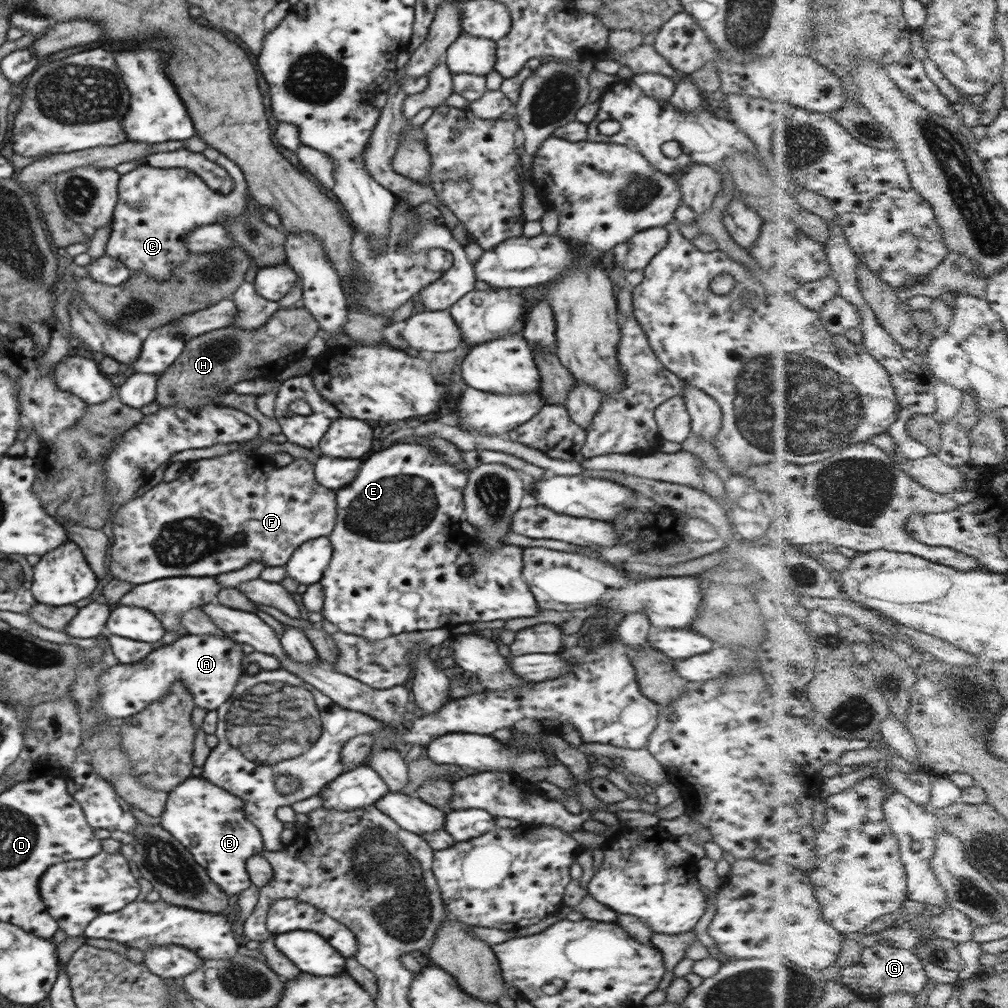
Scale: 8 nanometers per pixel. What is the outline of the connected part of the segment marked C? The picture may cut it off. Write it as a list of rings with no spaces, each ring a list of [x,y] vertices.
[[[207,146],[201,153],[226,170],[233,184],[230,193],[224,195],[212,191],[196,173],[188,169],[154,168],[146,162],[138,165],[119,180],[118,203],[106,244],[108,256],[121,260],[131,271],[141,270],[155,280],[166,280],[191,253],[184,246],[190,231],[206,224],[223,226],[225,220],[242,215],[249,192],[242,169],[215,148]]]

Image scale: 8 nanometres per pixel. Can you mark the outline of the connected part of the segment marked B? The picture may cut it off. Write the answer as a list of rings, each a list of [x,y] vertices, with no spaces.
[[[190,776],[176,786],[168,796],[161,825],[178,839],[206,869],[208,876],[234,901],[241,892],[250,888],[246,861],[265,848],[263,836],[256,825],[247,819],[245,804],[202,776]]]

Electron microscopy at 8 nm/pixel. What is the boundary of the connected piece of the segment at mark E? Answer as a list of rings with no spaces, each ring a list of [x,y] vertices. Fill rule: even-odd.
[[[418,442],[392,445],[386,450],[380,449],[373,455],[365,457],[354,480],[349,485],[336,491],[337,519],[335,527],[327,536],[331,542],[333,553],[329,565],[319,580],[325,596],[321,613],[328,622],[338,626],[339,630],[346,634],[363,636],[370,643],[374,643],[404,632],[410,634],[414,631],[453,627],[462,623],[526,618],[536,615],[541,610],[537,605],[535,596],[530,592],[529,586],[522,578],[523,548],[510,544],[502,544],[497,548],[483,548],[483,546],[477,546],[474,536],[464,533],[459,528],[465,509],[464,489],[467,485],[470,471],[471,468],[468,466],[459,467],[449,463],[446,459],[443,460],[440,455],[432,452],[432,448],[426,448],[426,446],[418,444]],[[464,565],[473,566],[473,572],[471,572],[470,576],[461,575],[461,568]]]

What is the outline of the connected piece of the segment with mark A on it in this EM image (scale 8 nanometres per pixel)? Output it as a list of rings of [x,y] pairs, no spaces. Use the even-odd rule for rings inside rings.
[[[193,635],[178,637],[174,644],[150,652],[140,662],[118,664],[106,668],[98,678],[100,696],[93,702],[94,709],[108,719],[127,718],[142,712],[152,702],[170,694],[172,684],[182,684],[194,699],[196,708],[217,711],[230,699],[240,677],[246,655],[236,641],[224,635]]]

